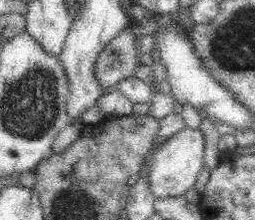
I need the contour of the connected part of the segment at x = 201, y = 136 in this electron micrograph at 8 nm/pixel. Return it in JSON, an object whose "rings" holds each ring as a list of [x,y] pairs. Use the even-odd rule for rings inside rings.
{"rings":[[[185,126],[167,141],[157,151],[153,165],[151,165],[151,188],[155,192],[155,197],[167,197],[185,194],[193,187],[199,171],[204,167],[205,157],[205,133],[198,127],[191,129]]]}

